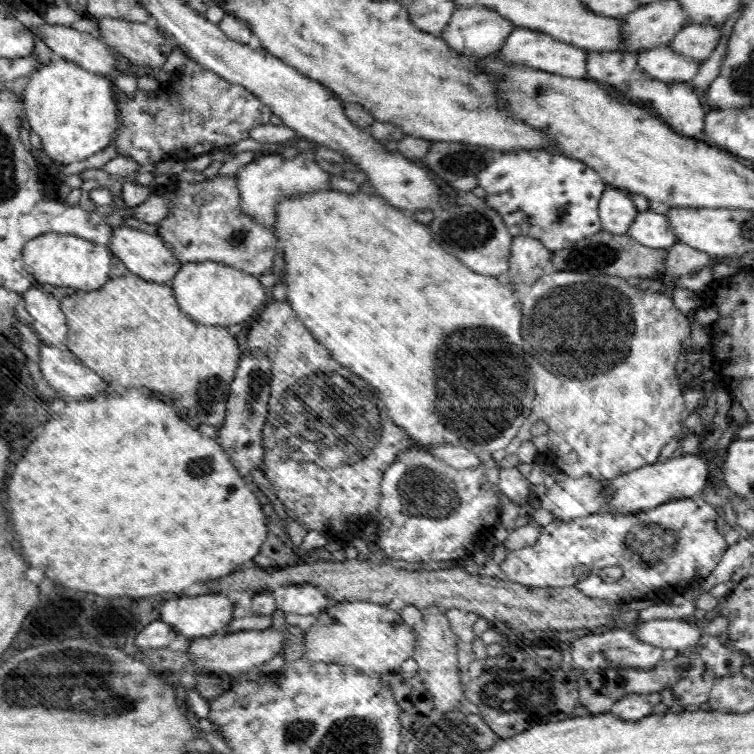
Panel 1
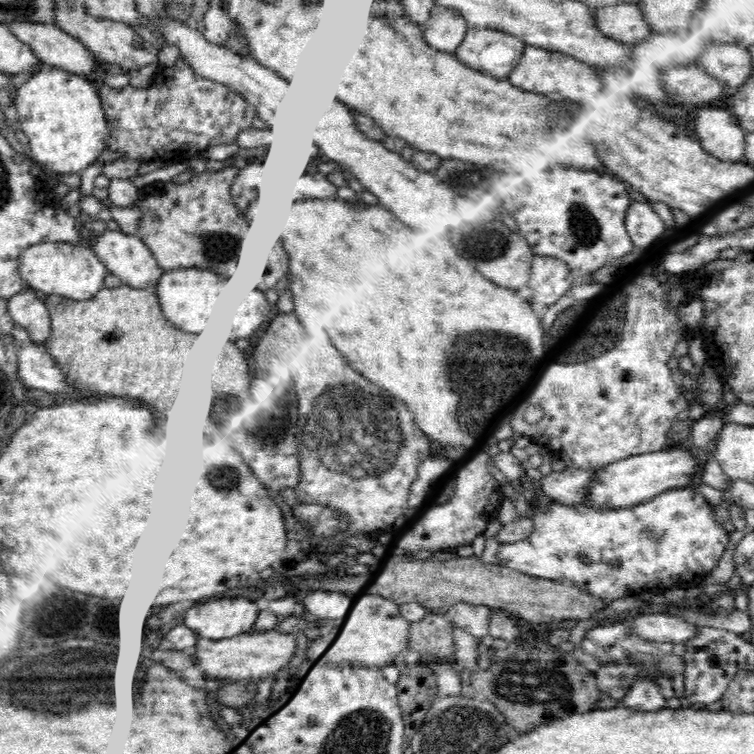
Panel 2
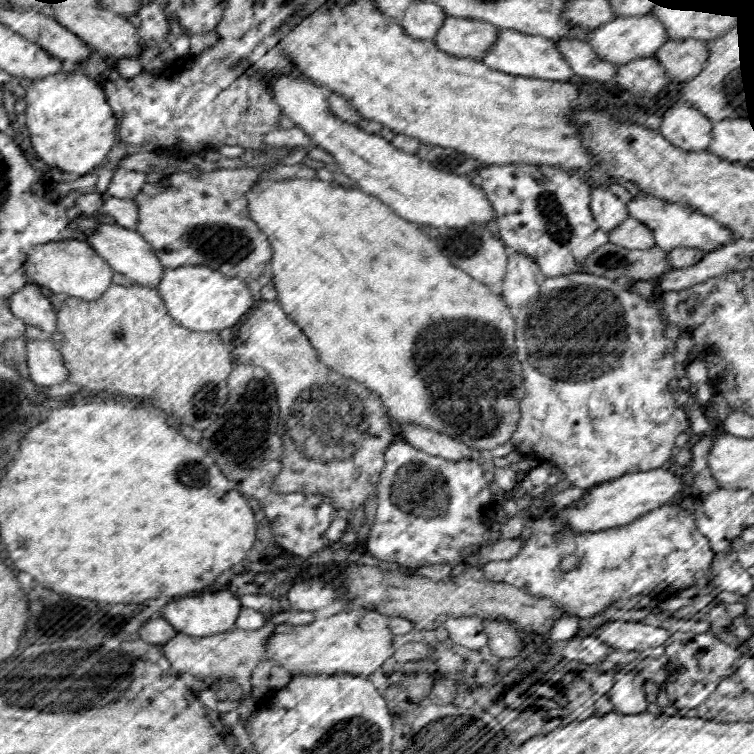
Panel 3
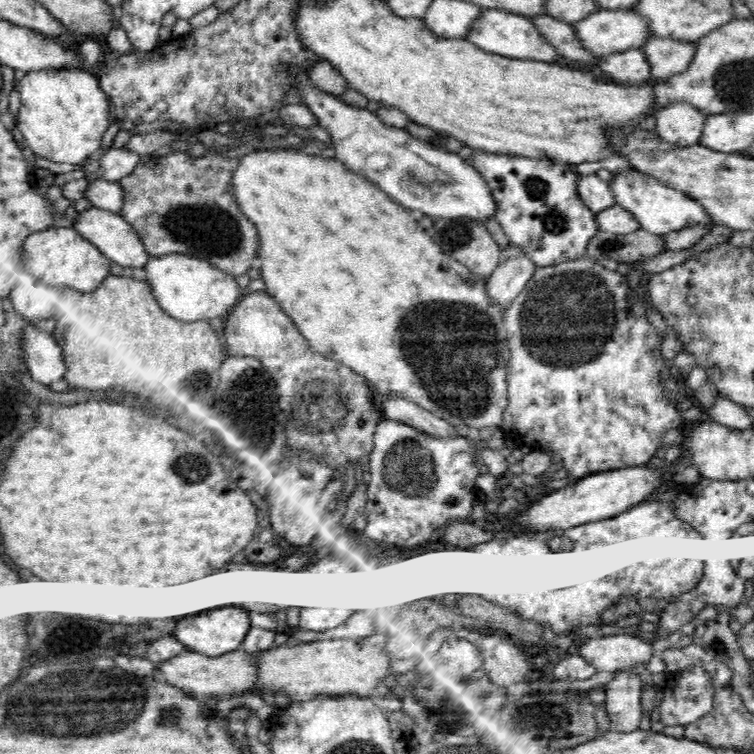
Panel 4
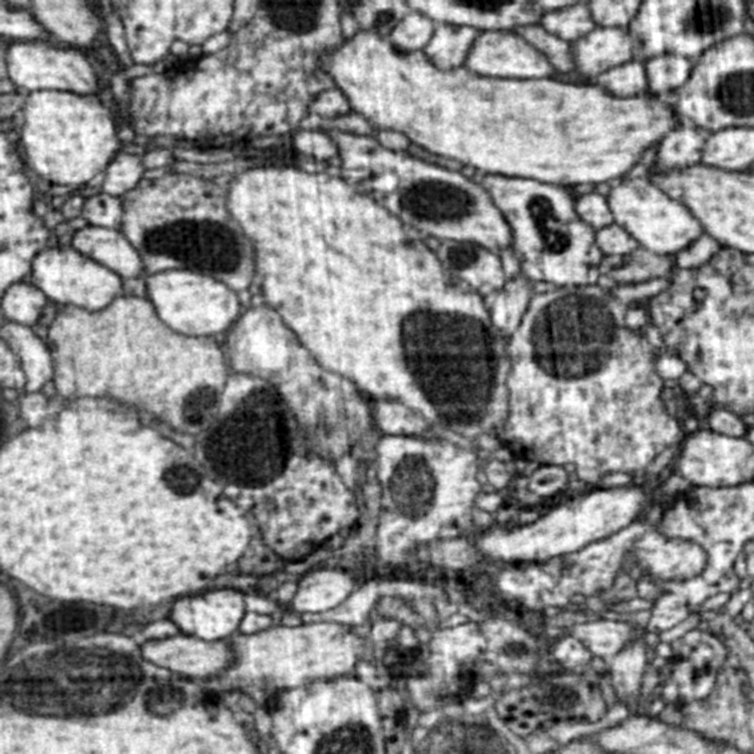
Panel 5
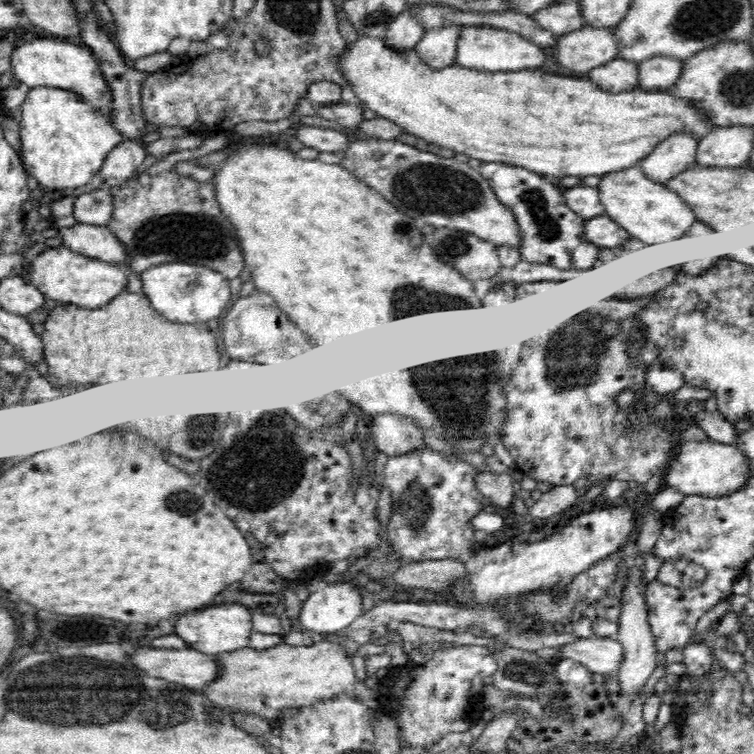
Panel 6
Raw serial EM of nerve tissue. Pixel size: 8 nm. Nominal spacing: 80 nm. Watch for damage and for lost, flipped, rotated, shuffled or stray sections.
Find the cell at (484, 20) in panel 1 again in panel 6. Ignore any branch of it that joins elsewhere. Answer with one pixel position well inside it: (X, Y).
(439, 47)

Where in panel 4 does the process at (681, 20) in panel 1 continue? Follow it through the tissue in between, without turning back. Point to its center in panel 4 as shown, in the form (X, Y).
(611, 31)

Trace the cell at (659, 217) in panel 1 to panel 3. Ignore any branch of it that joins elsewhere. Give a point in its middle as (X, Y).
(635, 233)

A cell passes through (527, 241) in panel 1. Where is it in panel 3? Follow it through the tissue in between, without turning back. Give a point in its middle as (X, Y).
(524, 277)

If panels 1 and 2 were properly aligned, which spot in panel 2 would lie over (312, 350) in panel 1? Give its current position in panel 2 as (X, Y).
(333, 355)

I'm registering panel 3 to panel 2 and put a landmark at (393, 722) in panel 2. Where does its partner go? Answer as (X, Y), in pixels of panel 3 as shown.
(385, 730)

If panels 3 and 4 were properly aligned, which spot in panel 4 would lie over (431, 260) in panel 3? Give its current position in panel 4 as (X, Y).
(425, 246)

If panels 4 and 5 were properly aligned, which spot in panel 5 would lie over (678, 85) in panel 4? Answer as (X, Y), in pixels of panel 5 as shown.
(684, 94)

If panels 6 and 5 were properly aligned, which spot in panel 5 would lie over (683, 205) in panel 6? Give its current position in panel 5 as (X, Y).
(685, 214)

